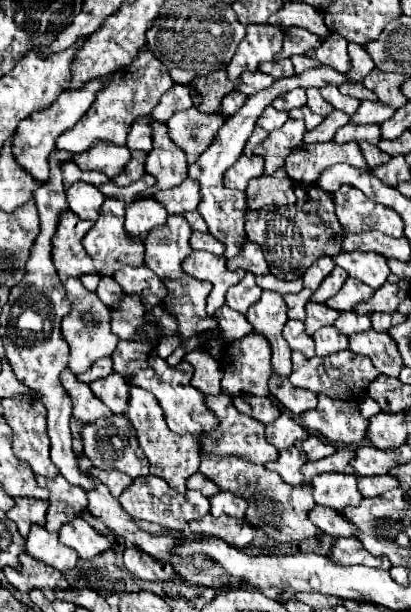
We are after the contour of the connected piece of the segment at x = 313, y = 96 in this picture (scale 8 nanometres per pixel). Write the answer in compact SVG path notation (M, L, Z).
M315 87L307 89L307 107L309 107L313 113L323 115L323 117L327 117L327 115L333 111L333 107L319 95L319 89L315 89Z

